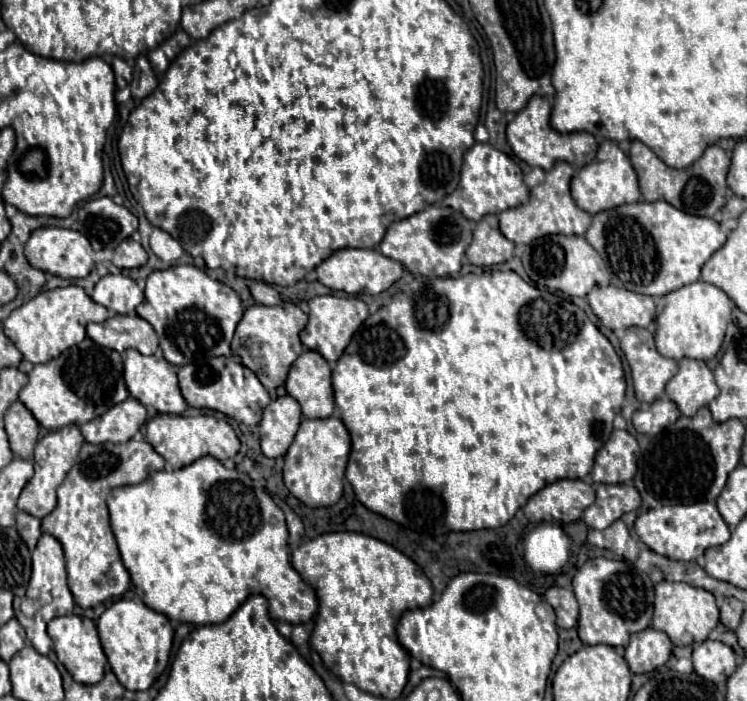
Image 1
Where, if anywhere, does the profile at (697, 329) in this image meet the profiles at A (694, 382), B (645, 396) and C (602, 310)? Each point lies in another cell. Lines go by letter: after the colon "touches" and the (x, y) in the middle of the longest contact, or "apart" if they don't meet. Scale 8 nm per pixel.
A: touches (694, 358)
B: touches (663, 354)
C: touches (655, 307)

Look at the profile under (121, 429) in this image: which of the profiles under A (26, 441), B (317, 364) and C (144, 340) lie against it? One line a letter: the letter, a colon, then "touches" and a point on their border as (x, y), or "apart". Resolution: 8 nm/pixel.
A: apart
B: apart
C: apart

